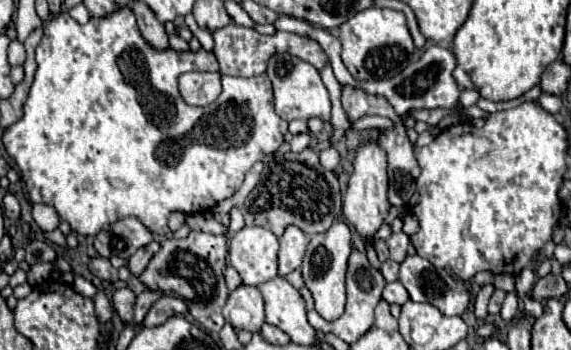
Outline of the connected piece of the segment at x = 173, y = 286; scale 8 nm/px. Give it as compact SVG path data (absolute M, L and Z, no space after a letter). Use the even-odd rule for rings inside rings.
M190 232L184 240L166 238L138 278L152 292L182 298L188 306L188 312L208 332L220 332L226 322L222 316L222 308L228 300L228 288L222 270L226 266L226 240L226 234L216 236L206 232Z

